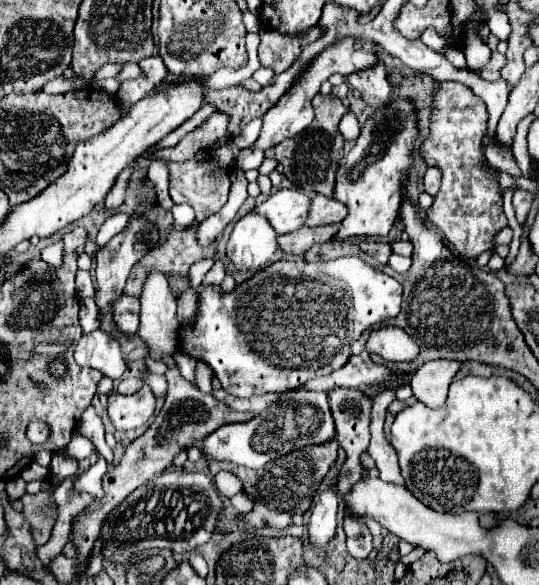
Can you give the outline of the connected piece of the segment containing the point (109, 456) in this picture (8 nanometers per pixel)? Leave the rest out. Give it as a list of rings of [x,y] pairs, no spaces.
[[[90,405],[81,416],[80,430],[84,436],[93,441],[96,449],[107,461],[107,465],[111,466],[114,459],[113,451],[106,444],[102,421],[92,405]]]

